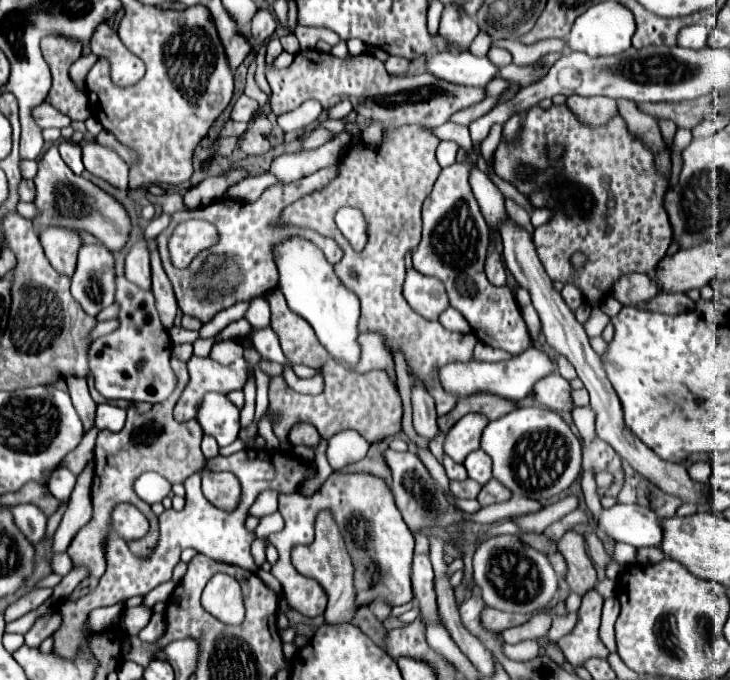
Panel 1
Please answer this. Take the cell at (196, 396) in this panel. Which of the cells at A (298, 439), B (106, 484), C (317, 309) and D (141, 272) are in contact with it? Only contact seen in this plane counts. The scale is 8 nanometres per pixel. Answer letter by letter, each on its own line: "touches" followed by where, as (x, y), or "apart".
A: apart
B: touches (179, 397)
C: apart
D: apart

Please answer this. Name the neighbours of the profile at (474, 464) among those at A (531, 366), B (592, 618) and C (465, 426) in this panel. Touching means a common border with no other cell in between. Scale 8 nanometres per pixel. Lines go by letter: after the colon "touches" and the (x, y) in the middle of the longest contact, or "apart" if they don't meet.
A: apart
B: apart
C: touches (469, 453)

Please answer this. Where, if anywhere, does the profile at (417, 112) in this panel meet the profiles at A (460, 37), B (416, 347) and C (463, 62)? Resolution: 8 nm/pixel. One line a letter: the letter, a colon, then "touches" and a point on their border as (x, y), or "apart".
A: apart
B: touches (411, 124)
C: touches (451, 81)

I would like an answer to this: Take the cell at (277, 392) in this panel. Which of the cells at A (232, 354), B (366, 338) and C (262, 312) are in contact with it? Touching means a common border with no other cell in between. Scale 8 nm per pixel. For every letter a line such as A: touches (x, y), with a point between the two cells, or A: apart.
A: apart
B: touches (378, 369)
C: apart

